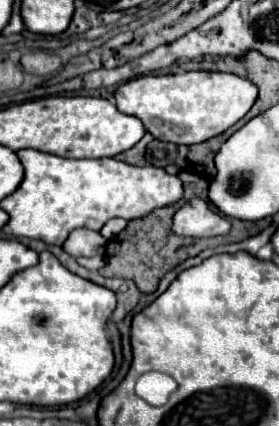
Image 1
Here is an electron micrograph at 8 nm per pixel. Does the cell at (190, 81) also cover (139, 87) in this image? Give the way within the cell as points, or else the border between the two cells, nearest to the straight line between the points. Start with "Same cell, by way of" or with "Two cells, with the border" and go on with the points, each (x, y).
Same cell, by way of (164, 82)

